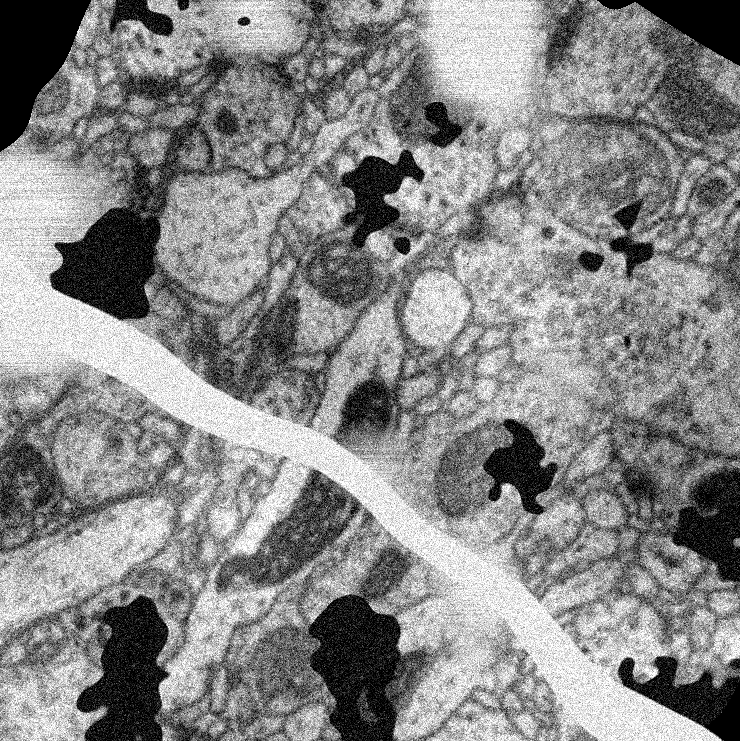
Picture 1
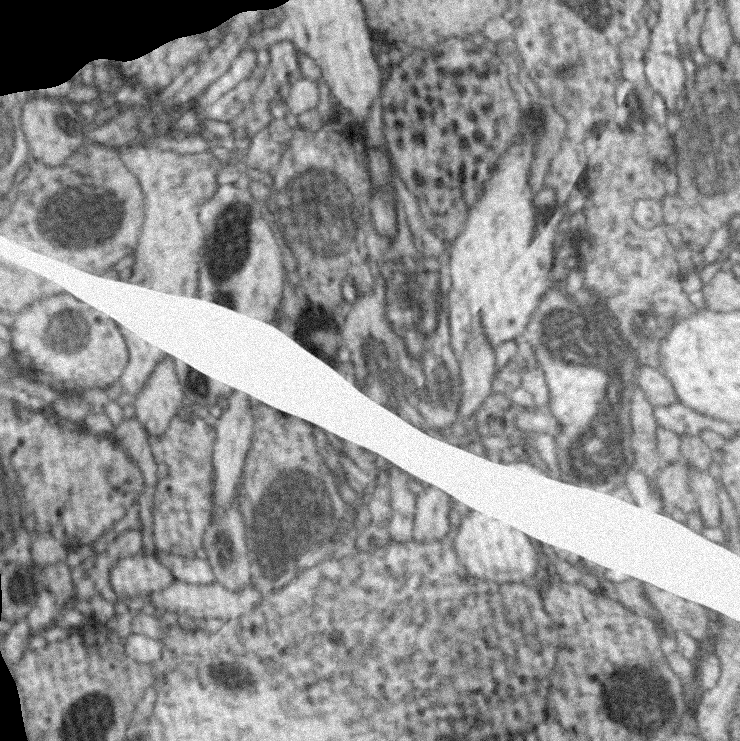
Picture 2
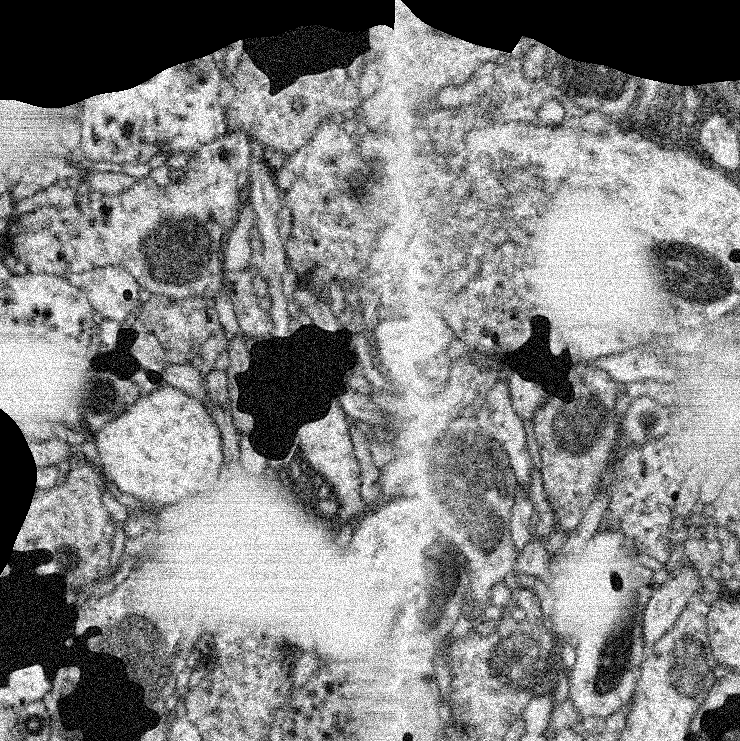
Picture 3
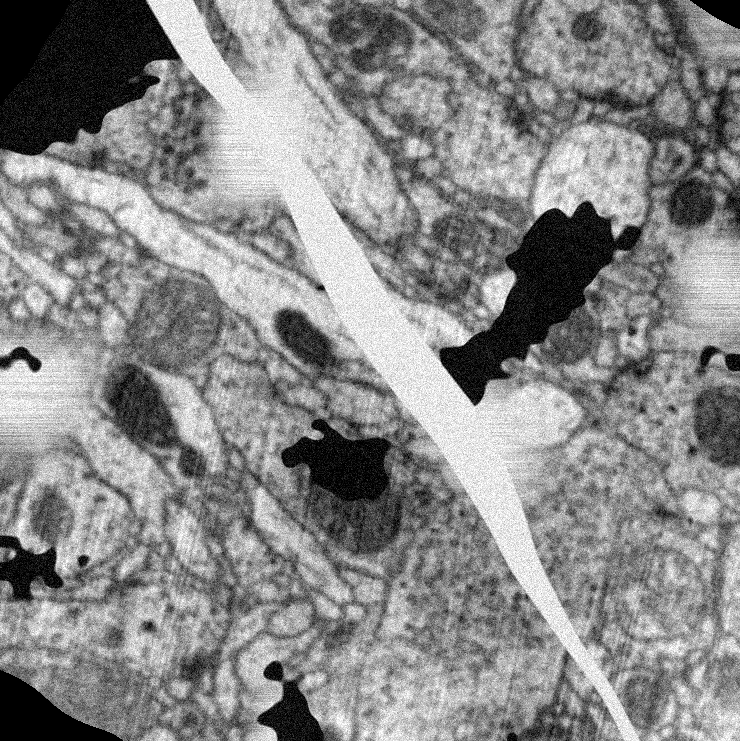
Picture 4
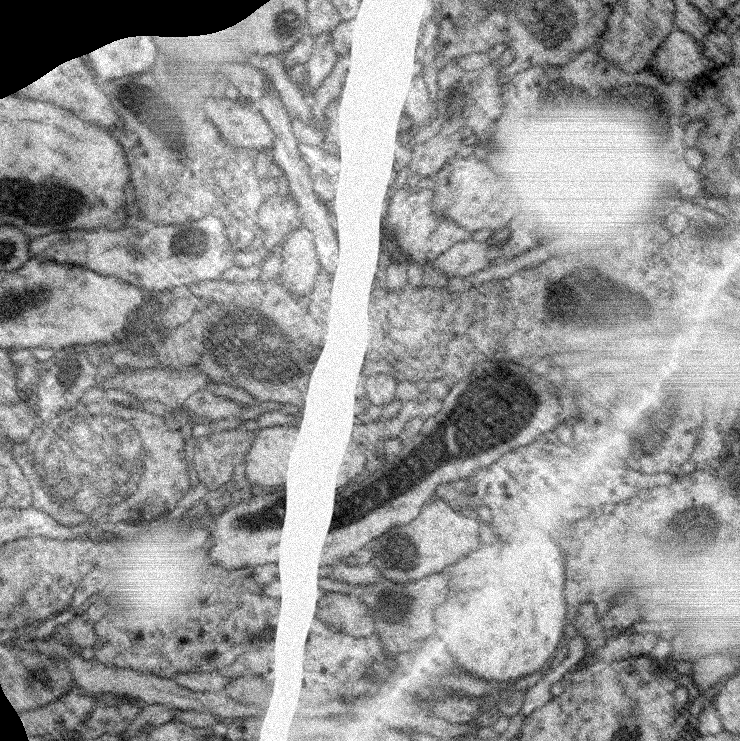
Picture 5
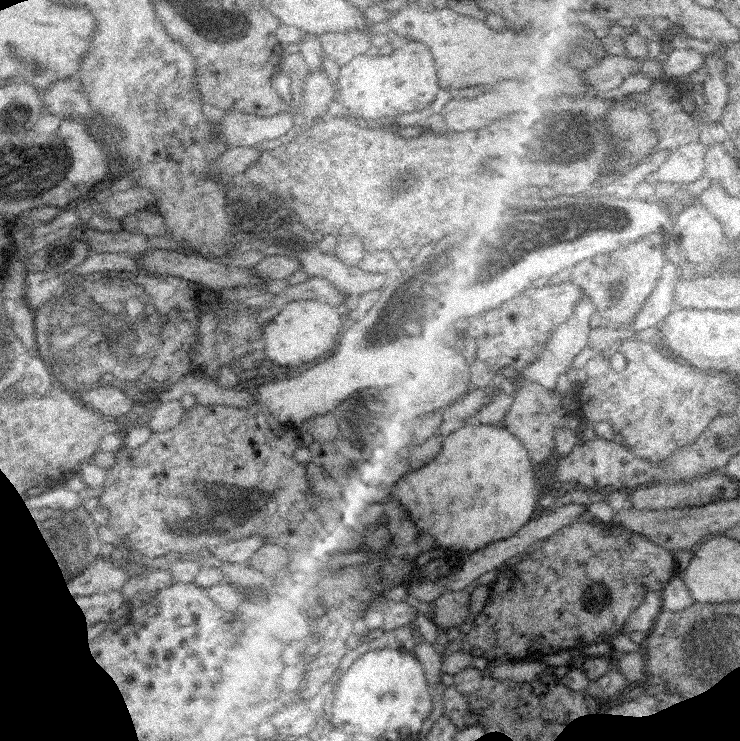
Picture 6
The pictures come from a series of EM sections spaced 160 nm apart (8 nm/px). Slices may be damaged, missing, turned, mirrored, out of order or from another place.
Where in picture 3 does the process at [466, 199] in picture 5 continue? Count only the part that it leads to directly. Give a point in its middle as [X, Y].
[677, 673]

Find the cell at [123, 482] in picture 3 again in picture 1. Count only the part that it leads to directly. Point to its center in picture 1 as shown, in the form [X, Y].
[213, 233]

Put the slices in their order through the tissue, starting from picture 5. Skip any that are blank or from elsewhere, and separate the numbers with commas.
5, 6, 1, 4, 2, 3

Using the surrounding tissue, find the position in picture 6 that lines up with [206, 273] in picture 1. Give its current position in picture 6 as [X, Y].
[506, 476]

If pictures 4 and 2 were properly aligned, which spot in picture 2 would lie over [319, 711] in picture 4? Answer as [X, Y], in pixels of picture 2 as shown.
[119, 668]

